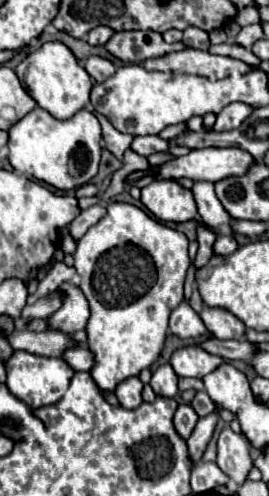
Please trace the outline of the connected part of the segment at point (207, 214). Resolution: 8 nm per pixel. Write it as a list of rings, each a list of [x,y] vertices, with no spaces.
[[[201,181],[193,185],[193,195],[197,201],[199,217],[205,221],[205,225],[217,229],[231,223],[231,215],[223,209],[223,205],[217,201],[217,195],[213,193],[213,183]]]

